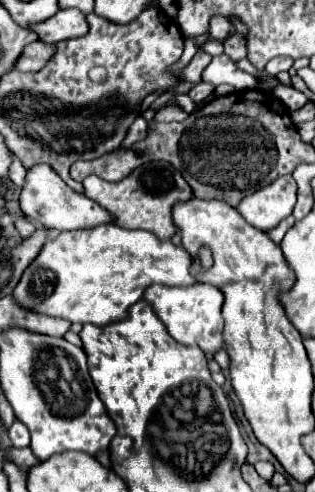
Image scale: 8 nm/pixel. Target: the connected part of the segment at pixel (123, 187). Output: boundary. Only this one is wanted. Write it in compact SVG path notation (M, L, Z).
M149 162L135 172L131 172L121 182L105 182L97 176L89 176L83 182L85 194L95 200L101 208L115 216L115 224L121 228L143 228L153 232L161 240L169 240L177 228L171 220L171 208L175 202L185 202L193 198L189 184L169 162Z

